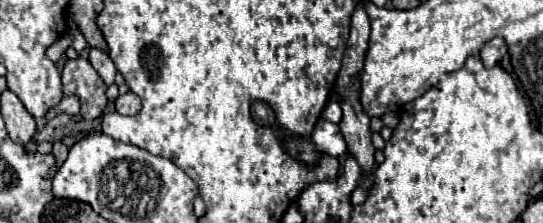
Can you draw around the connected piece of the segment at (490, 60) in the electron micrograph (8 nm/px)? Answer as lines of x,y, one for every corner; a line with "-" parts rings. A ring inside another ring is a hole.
495,37
491,41
487,41
481,49
481,61
485,67
495,67
499,65
499,61
503,59
503,55
507,53
507,45
501,37

